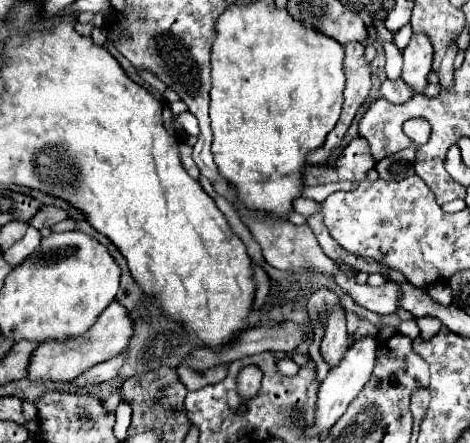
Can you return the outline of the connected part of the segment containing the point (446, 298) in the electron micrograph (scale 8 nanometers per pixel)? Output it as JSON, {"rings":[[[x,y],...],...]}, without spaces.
{"rings":[[[437,281],[429,285],[427,292],[431,298],[441,305],[450,305],[453,303],[453,295],[450,287],[442,281]]]}

